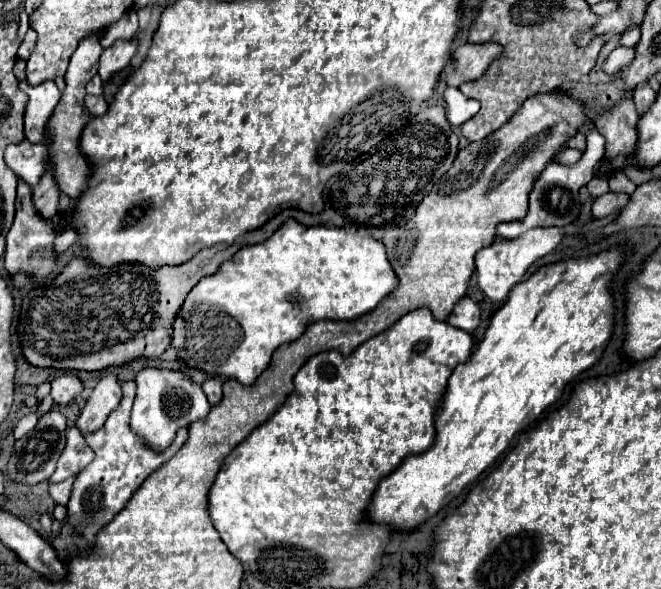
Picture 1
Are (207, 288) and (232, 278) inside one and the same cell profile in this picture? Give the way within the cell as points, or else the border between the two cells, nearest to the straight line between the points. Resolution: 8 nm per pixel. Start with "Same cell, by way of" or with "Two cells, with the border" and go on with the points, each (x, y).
Same cell, by way of (220, 280)

